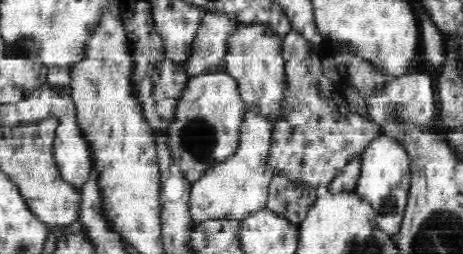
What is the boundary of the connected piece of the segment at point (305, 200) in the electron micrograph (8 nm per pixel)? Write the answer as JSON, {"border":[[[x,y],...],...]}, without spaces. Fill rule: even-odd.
{"border":[[[273,175],[267,191],[266,208],[297,227],[306,218],[319,193],[312,187],[290,188],[290,179],[282,175]]]}

